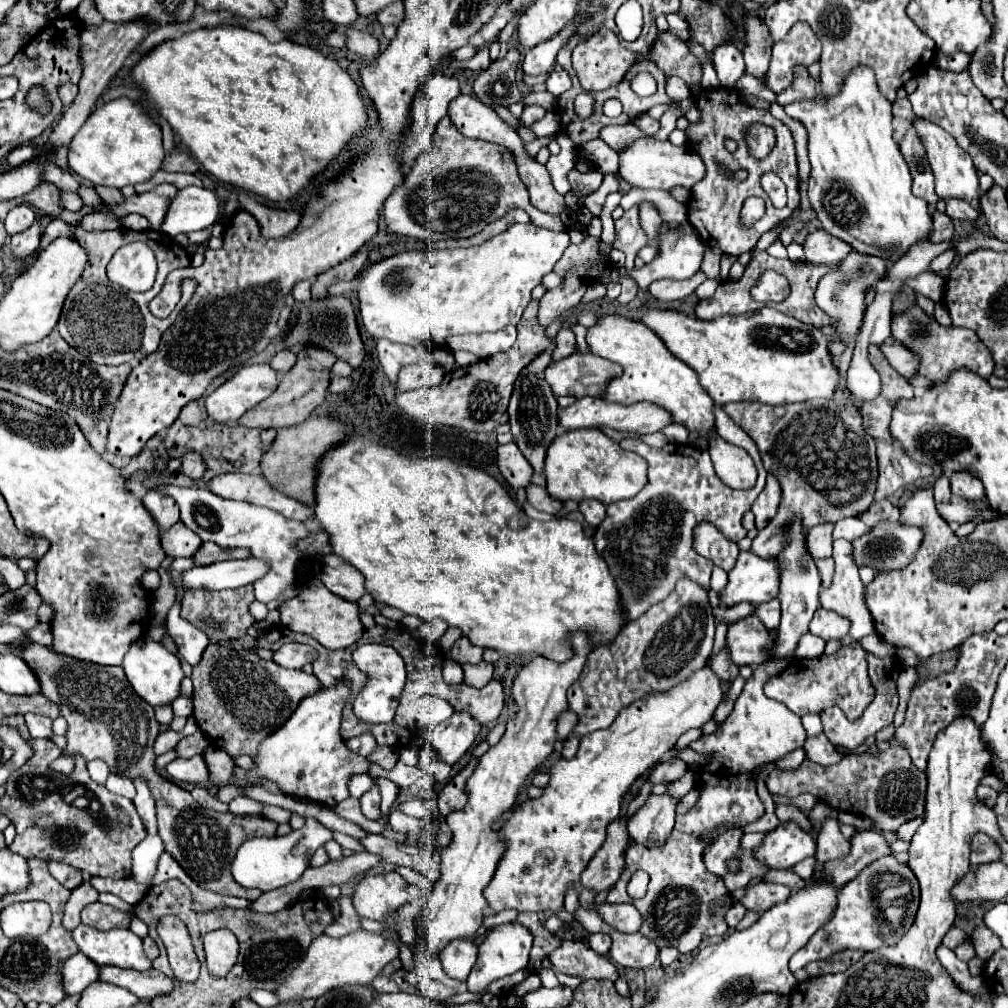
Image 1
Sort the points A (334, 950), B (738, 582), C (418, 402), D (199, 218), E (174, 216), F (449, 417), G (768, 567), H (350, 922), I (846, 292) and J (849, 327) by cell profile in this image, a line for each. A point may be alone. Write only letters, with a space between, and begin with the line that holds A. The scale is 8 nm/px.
A
B G
C F
D E
H
I J

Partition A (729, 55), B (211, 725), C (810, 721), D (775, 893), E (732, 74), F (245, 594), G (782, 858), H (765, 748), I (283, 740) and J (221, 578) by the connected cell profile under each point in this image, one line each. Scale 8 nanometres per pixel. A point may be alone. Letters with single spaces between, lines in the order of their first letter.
A E
B
C
D
F
G
H
I
J

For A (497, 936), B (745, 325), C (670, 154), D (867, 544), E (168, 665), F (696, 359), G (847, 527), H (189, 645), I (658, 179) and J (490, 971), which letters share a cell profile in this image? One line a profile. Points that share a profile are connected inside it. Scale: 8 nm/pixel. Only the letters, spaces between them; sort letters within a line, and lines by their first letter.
A J
B F
C I
D
E
G
H

